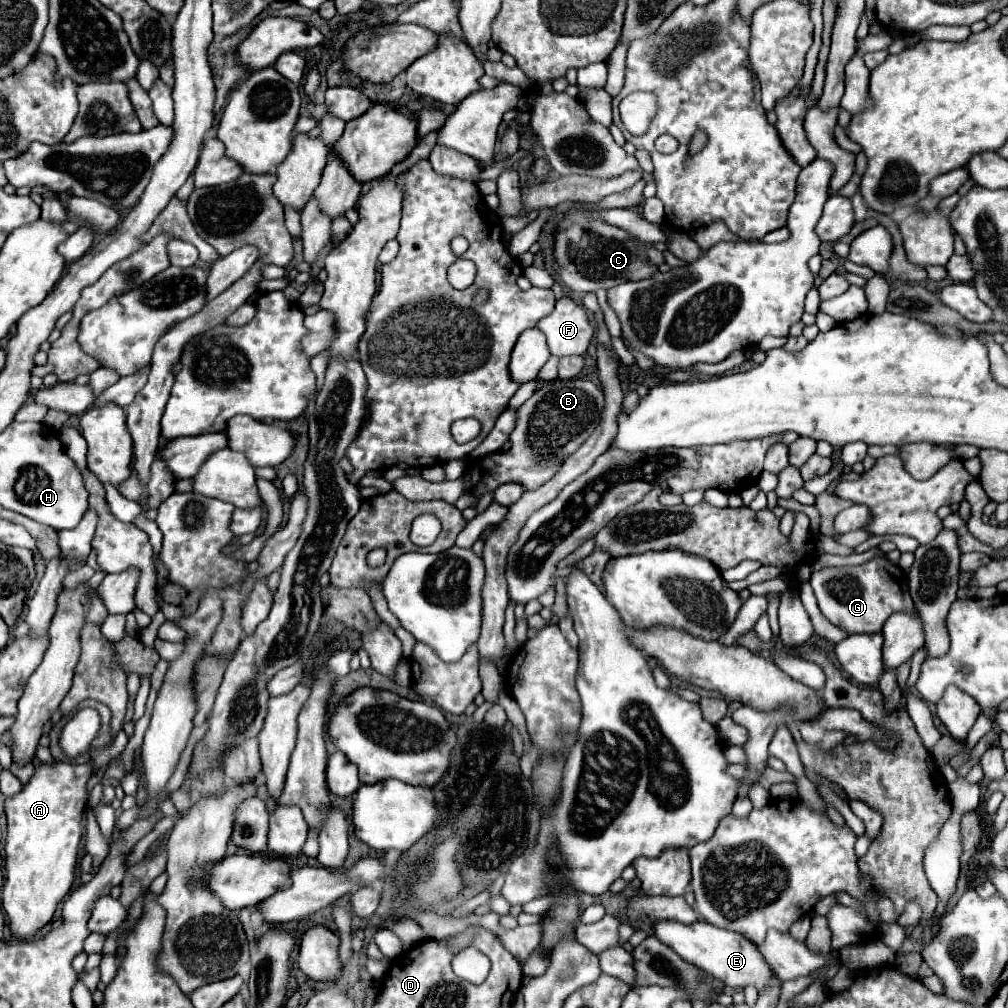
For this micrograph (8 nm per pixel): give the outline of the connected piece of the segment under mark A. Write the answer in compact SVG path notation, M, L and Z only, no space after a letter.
M59 761L51 767L41 765L23 791L5 801L7 839L1 907L9 919L11 933L19 939L29 939L41 931L53 919L57 903L73 885L89 775L91 761L85 765Z

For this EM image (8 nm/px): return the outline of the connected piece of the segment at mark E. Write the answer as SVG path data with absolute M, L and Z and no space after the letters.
M673 919L655 921L653 935L663 945L671 947L679 957L697 965L707 975L721 979L729 987L745 987L745 985L753 983L757 989L761 989L761 985L765 985L765 981L769 977L773 977L773 973L769 973L769 965L765 965L761 953L757 953L757 947L751 941L747 941L739 933L715 927L707 921L697 921L691 925L685 925L685 923L673 921Z

